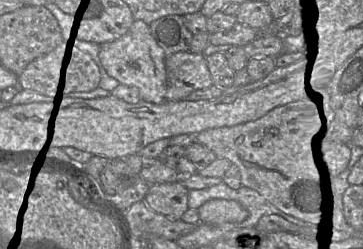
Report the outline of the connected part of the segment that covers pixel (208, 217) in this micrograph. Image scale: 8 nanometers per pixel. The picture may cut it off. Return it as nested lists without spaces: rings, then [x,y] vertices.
[[[212,199],[204,203],[198,214],[202,223],[220,226],[226,223],[240,223],[249,212],[240,203],[225,199]]]

